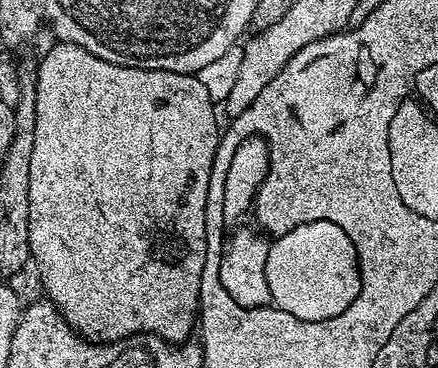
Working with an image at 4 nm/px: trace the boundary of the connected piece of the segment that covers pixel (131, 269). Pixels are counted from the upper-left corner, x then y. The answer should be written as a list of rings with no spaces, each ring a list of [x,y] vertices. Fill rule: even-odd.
[[[60,40],[52,43],[54,46],[37,62],[37,95],[35,96],[35,148],[31,152],[31,184],[29,185],[29,253],[32,265],[37,265],[37,274],[41,277],[41,286],[46,290],[48,301],[55,303],[57,310],[71,324],[83,338],[91,342],[114,342],[120,338],[127,338],[130,334],[154,334],[168,342],[183,342],[194,333],[199,322],[199,280],[203,276],[203,264],[207,260],[207,224],[205,223],[205,209],[207,208],[207,192],[209,191],[209,177],[213,167],[213,157],[217,145],[221,142],[219,126],[217,130],[217,114],[211,96],[207,96],[207,88],[199,84],[196,74],[180,74],[166,70],[148,70],[134,66],[120,66],[111,64],[107,60],[99,60],[87,48],[79,48],[79,44],[71,44]]]

